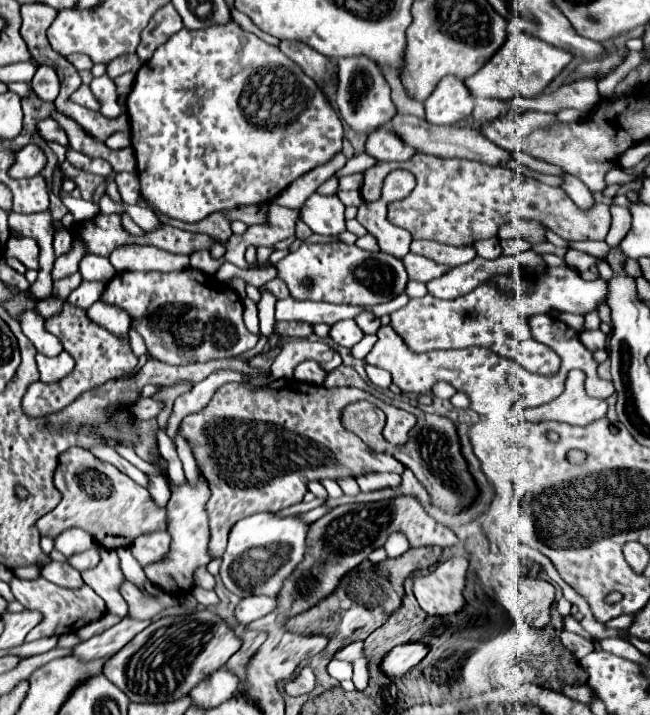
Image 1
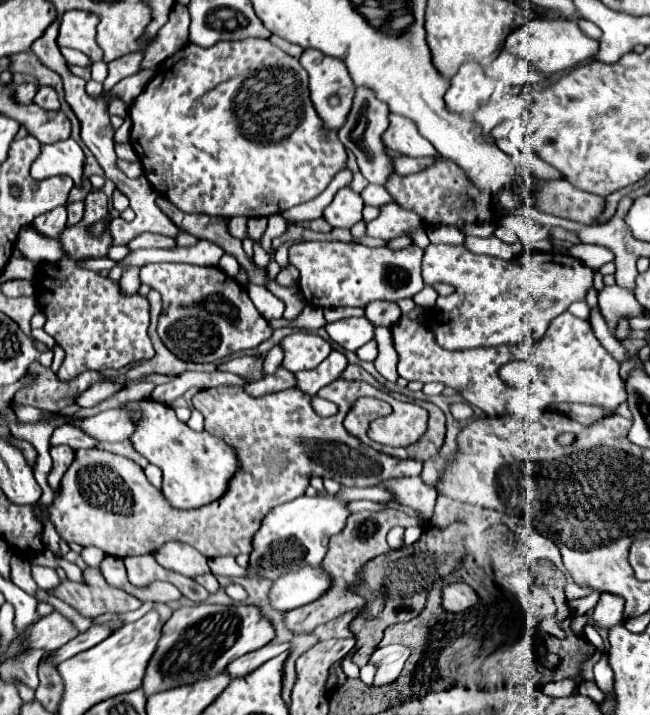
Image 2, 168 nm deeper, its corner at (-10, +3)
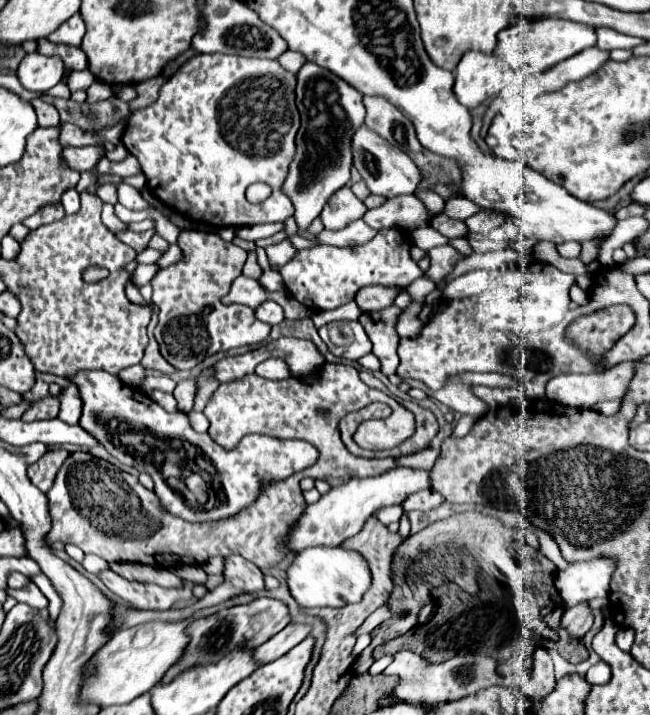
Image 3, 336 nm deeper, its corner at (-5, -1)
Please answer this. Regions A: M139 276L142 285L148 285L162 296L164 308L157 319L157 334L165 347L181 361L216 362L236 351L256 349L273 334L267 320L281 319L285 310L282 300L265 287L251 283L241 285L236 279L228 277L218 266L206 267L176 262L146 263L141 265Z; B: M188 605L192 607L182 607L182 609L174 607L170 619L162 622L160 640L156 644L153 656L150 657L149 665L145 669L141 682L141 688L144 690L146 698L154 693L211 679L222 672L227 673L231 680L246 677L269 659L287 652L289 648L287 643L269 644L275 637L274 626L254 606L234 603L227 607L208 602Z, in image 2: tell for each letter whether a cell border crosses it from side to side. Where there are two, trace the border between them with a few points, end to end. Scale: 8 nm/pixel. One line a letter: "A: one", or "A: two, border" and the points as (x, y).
A: two, border (245, 285), (247, 295), (266, 320)
B: two, border (268, 644), (266, 643), (255, 650), (238, 656), (224, 668), (225, 671)

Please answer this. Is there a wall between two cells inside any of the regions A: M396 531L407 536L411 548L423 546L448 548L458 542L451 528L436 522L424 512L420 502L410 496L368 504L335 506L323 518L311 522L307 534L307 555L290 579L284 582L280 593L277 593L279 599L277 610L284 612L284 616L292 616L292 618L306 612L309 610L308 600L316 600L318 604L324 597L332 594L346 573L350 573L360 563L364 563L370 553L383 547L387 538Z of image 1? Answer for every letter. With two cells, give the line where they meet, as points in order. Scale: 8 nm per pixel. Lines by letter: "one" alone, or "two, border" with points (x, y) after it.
A: one

